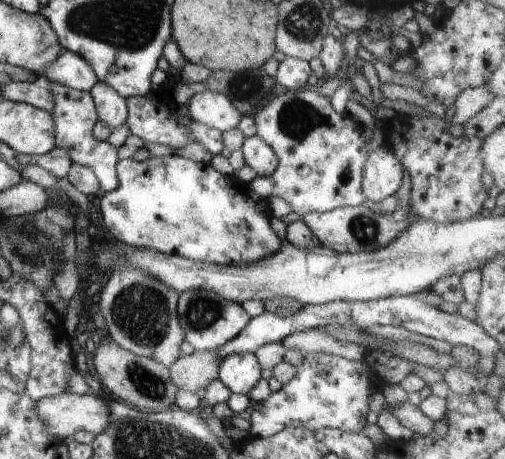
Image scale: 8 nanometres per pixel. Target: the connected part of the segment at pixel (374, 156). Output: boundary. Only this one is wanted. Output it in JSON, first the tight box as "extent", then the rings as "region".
{"extent":[362,146,402,202],"region":[[[382,146],[370,151],[362,180],[362,192],[367,200],[380,202],[393,196],[401,188],[402,180],[402,165],[391,150]]]}

